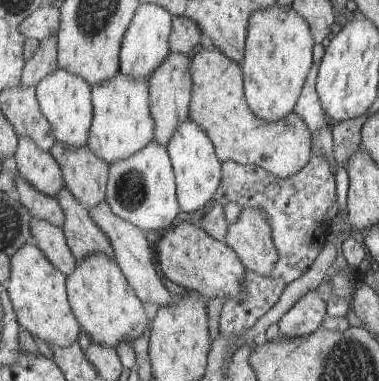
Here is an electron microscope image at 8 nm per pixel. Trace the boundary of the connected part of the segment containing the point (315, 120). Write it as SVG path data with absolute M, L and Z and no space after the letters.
M313 64L307 76L302 95L294 109L306 121L312 131L312 135L315 135L316 131L319 131L321 127L325 127L329 121L316 88L319 70L320 65Z

